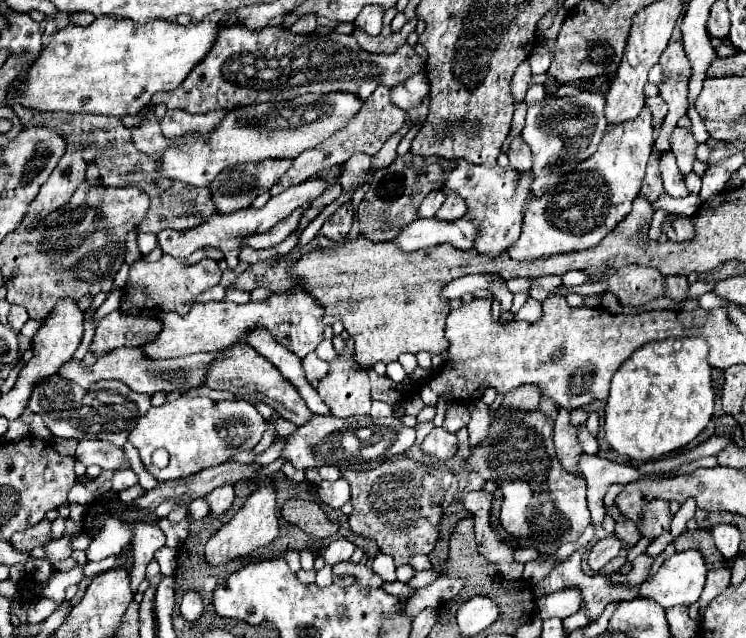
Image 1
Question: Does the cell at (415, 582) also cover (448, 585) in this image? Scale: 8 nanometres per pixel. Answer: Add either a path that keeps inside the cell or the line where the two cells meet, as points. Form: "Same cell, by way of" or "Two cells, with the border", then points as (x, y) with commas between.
Two cells, with the border (416, 591), (418, 589), (424, 588), (425, 586), (428, 586), (429, 584), (431, 584), (431, 582), (434, 582), (438, 578), (438, 575)

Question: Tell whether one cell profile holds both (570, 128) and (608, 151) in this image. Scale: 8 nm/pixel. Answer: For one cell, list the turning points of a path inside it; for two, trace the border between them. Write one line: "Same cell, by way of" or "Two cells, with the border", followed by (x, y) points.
Two cells, with the border (566, 177), (573, 173), (582, 161), (585, 161), (597, 151), (608, 125)

